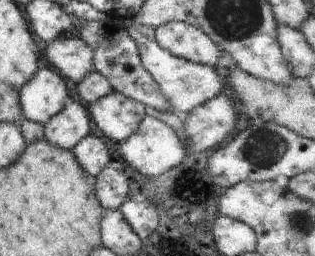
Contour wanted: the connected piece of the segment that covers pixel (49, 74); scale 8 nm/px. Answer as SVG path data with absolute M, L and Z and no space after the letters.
M48 67L40 69L27 80L19 93L24 119L44 125L64 109L66 95L68 89L62 75Z

